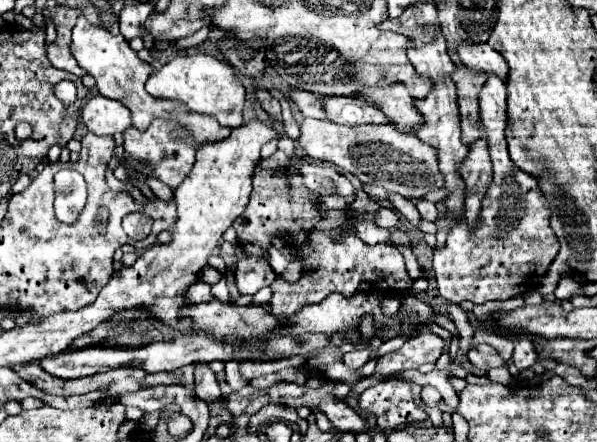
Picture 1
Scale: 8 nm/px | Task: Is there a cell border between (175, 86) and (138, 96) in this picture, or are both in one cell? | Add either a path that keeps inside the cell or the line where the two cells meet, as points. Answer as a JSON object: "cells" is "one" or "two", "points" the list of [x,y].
{"cells":"two","points":[[155,70],[155,73],[145,84],[146,91],[152,97],[179,101],[185,108],[189,109],[189,112],[202,116]]}

